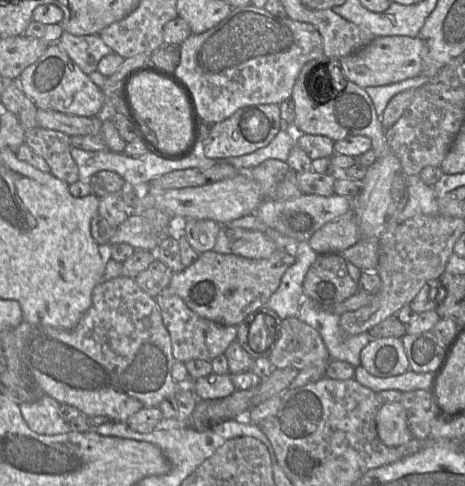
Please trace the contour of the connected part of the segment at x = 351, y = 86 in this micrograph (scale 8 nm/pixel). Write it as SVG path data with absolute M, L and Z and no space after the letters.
M330 59L328 63L320 64L318 71L315 72L315 73L313 73L312 75L311 75L310 73L308 73L308 71L309 71L311 68L313 68L314 66L317 65L317 61L316 61L316 60L311 60L311 61L309 61L309 62L306 63L306 64L302 67L302 69L300 70L299 75L298 75L298 77L297 77L297 79L296 79L295 84L294 84L293 91L292 91L292 96L291 96L291 99L293 100L293 102L294 102L294 104L295 104L295 120L294 120L294 125L298 128L298 130L299 130L300 132L302 132L302 133L304 133L304 134L326 136L326 137L329 137L329 138L330 138L332 141L334 141L334 142L336 142L336 141L338 141L338 140L343 140L343 139L345 139L345 138L347 138L347 137L352 137L352 136L366 136L366 137L368 137L368 138L371 139L372 149L373 149L374 152L375 152L376 158L384 157L388 152L390 152L389 149L388 149L387 143L386 143L386 139L385 139L385 130L386 130L386 129L383 127L383 125L382 125L382 123L381 123L381 121L380 121L380 118L378 117L378 115L377 115L377 113L376 113L375 106L374 106L371 98L369 97L369 95L366 93L366 91L365 91L364 88L361 88L360 86L356 85L354 82L350 81L350 80L346 77L346 79L347 79L347 84L346 84L344 90L342 90L341 92L338 92L337 94L335 94L335 95L333 95L333 96L331 96L331 97L327 97L325 101L323 101L324 98L322 98L322 99L320 100L320 98L318 97L318 91L314 91L314 92L313 92L313 87L314 87L314 85L315 85L315 78L317 77L318 73L319 73L320 71L322 71L322 69L330 69L330 68L329 68L329 63L330 63L331 60L334 60L334 59Z

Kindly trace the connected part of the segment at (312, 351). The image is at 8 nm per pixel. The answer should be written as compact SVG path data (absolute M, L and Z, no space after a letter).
M293 316L282 320L280 335L269 355L269 361L277 369L291 367L301 371L307 367L316 367L325 371L331 358L318 331Z

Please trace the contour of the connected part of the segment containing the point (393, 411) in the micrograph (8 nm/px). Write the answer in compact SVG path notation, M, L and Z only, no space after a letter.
M400 402L383 404L376 414L377 434L388 447L398 447L412 439L405 409Z

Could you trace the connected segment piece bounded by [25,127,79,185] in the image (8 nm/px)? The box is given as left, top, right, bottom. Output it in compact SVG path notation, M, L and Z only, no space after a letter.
M36 127L26 131L25 143L50 167L50 174L68 185L79 180L76 162L71 156L70 136L56 130Z

